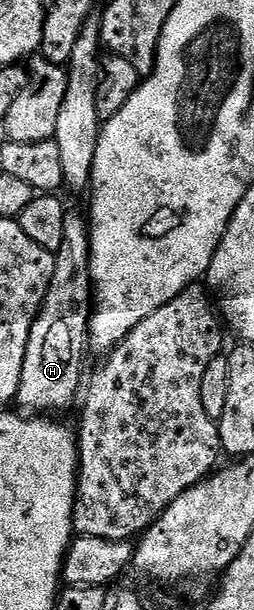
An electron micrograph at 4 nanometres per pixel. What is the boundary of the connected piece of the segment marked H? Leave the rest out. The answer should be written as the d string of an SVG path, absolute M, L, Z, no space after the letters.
M70 211L68 213L65 222L65 234L62 235L62 244L55 254L56 259L53 278L50 279L50 286L47 287L46 291L46 299L43 300L43 305L35 319L34 327L32 327L30 331L30 342L26 347L26 359L23 361L22 379L19 380L19 391L16 400L19 406L20 404L22 405L20 406L21 408L36 413L51 413L50 411L66 408L73 401L76 393L78 392L78 395L82 389L82 377L80 381L80 372L84 369L84 345L86 349L86 342L88 341L88 319L94 304L94 298L92 296L92 276L90 275L90 255L92 252L90 251L90 239L88 238L88 221L83 212L75 213L75 211Z

